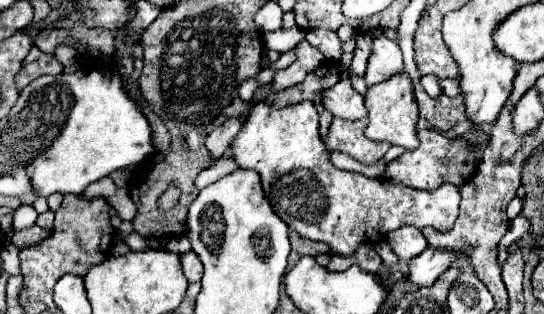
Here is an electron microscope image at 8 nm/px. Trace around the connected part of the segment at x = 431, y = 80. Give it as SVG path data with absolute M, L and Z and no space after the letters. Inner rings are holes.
M429 74L421 78L420 83L430 97L438 97L440 95L440 87L438 78L435 75Z

